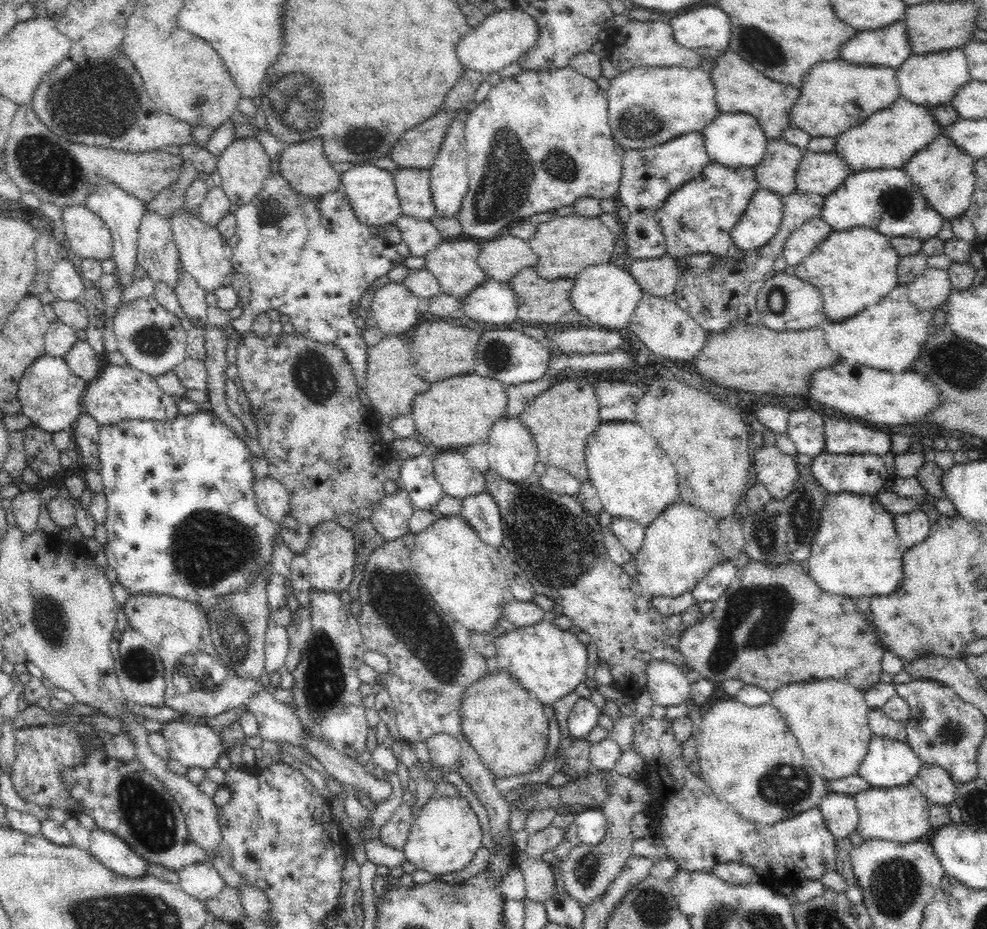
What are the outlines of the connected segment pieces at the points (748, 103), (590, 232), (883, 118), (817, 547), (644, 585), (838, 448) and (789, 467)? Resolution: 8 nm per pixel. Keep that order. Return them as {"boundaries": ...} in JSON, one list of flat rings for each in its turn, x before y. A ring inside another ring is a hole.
{"boundaries":[[[729,48,715,58,715,63,708,73,714,83,716,107,720,113,753,116,760,123,768,141,778,139,782,130,790,127,790,108,796,104,800,96,799,88,770,80]],[[568,216,553,217,552,220,536,224,534,236,528,240,534,254,538,255,535,271,546,280,572,279,586,267,611,261,618,243,616,236,600,221,599,217]],[[900,97,889,108,867,116,860,124,835,137,833,151,854,171,903,168,911,156,941,134,941,128,928,108]],[[828,493,824,508,820,512,820,526,811,540,807,556,807,573,819,588,833,596,844,596,852,600,874,596,888,596,898,588,904,576,903,556,908,548,902,545,895,528,895,517,883,508,874,496,868,494]],[[680,501,670,504,650,526,645,529,644,540,639,551,635,554,637,588,645,592,649,598,666,596,676,598,694,588,708,574,708,571,721,562,721,532,719,522,710,517,705,511]],[[825,418,824,436,825,450,831,454,862,455,863,453,869,453,870,455,885,456,892,451,892,438,890,434,886,434,886,432,882,432,878,427,869,425,866,422,855,422,850,418]],[[764,445,760,449,756,448,753,464,758,475,757,483,764,485,771,498,776,500,788,497,794,491,798,478,801,476,794,456,784,454,776,445]]]}

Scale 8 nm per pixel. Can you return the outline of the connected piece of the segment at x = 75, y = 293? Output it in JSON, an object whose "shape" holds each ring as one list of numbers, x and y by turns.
{"shape":[[72,256,64,258,51,273,48,288,56,299,76,301,86,288,88,283,79,274,76,263]]}

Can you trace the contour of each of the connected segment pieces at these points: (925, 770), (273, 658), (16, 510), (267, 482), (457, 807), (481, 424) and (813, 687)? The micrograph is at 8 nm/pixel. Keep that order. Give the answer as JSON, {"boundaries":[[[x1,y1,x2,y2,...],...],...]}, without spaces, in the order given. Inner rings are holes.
{"boundaries":[[[922,763,912,783,924,793,924,797,932,805,949,805,955,801,958,784,954,783,950,773,938,764]],[[270,618,265,634,265,672,283,670,288,649,287,627]],[[30,489,29,492,20,492,11,500,10,512,16,519,16,526,25,534,32,534,39,529,38,519,40,510,42,510,42,502,40,493]],[[270,476,261,479,253,487,258,511,275,525,282,524,290,512,289,493,278,480]],[[432,797,414,817,405,845,401,848,405,860,418,870,437,876,450,874,466,867,482,842,482,829,476,813,464,797]],[[478,373,450,376,431,383,430,388,418,393,411,404,415,432,435,447,445,450,486,444,493,424,506,417,506,387,499,380]],[[822,679,782,685,771,692,769,702,784,716,808,764,824,781,857,774,874,735,869,728,870,707,862,691,840,679]]]}

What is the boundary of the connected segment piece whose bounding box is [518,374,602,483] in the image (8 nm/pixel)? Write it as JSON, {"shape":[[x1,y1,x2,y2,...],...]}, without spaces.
{"shape":[[566,374,531,400,518,418,538,445,537,461,544,462,546,466,563,468,580,483,589,479,585,456,587,438,602,422,594,384,586,382,586,378,582,382,574,375]]}

